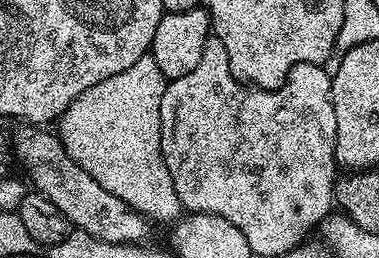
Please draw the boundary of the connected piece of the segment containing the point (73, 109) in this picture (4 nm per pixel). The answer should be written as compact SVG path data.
M148 53L141 56L141 60L137 60L137 64L125 68L125 72L117 72L117 76L109 76L109 80L101 80L101 84L93 84L93 88L81 92L81 96L77 96L77 100L73 100L73 104L69 104L69 108L57 122L58 136L63 142L63 147L69 152L69 156L73 156L73 160L77 160L77 164L81 164L81 168L85 168L85 172L89 172L93 176L93 180L97 180L97 184L101 184L101 188L105 188L105 192L113 192L113 196L117 196L117 200L125 200L125 204L129 204L129 208L133 208L138 214L155 224L158 222L174 223L183 210L181 200L177 196L177 188L173 188L173 176L169 176L169 168L165 168L161 152L161 96L167 91L167 83L168 79L163 77L161 68L157 68L157 60L153 60Z

